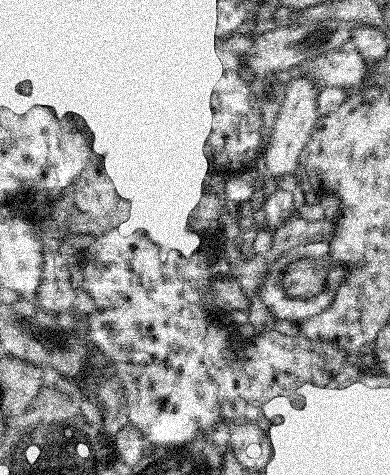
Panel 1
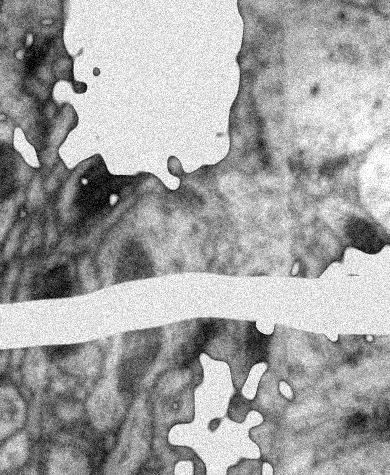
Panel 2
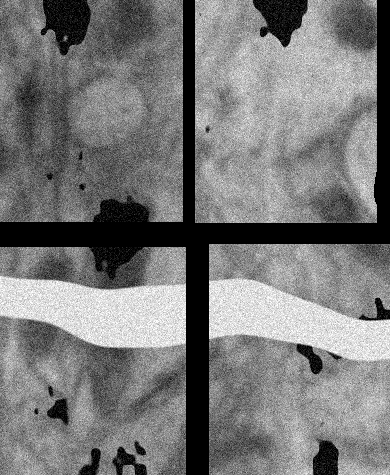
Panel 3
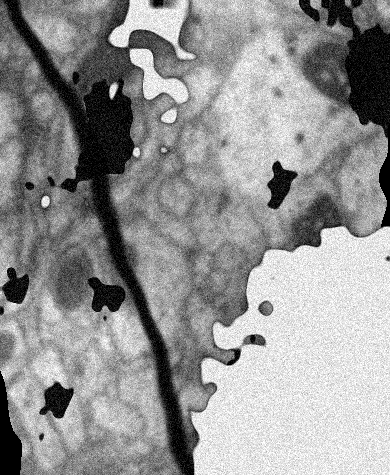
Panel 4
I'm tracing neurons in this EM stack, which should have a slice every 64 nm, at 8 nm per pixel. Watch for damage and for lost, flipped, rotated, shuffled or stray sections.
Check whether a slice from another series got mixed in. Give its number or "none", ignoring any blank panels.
1

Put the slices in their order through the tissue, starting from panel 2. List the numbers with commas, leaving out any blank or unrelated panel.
2, 3, 4

